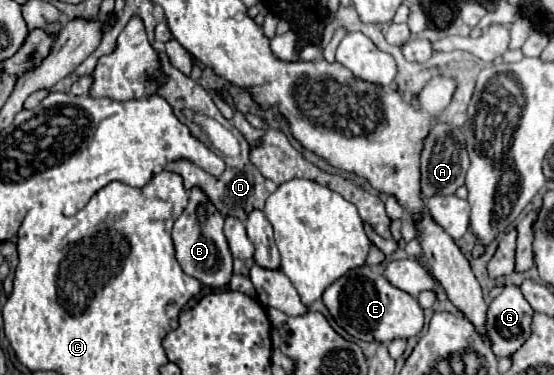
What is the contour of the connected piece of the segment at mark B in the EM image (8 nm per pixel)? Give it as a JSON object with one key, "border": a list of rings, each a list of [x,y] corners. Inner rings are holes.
{"border":[[[194,188],[190,190],[190,202],[186,210],[180,214],[180,218],[174,222],[172,228],[176,260],[180,262],[182,270],[210,288],[224,288],[232,278],[232,254],[226,236],[222,232],[222,226],[224,226],[222,214],[214,208],[214,204],[210,204],[210,200],[200,188]]]}

